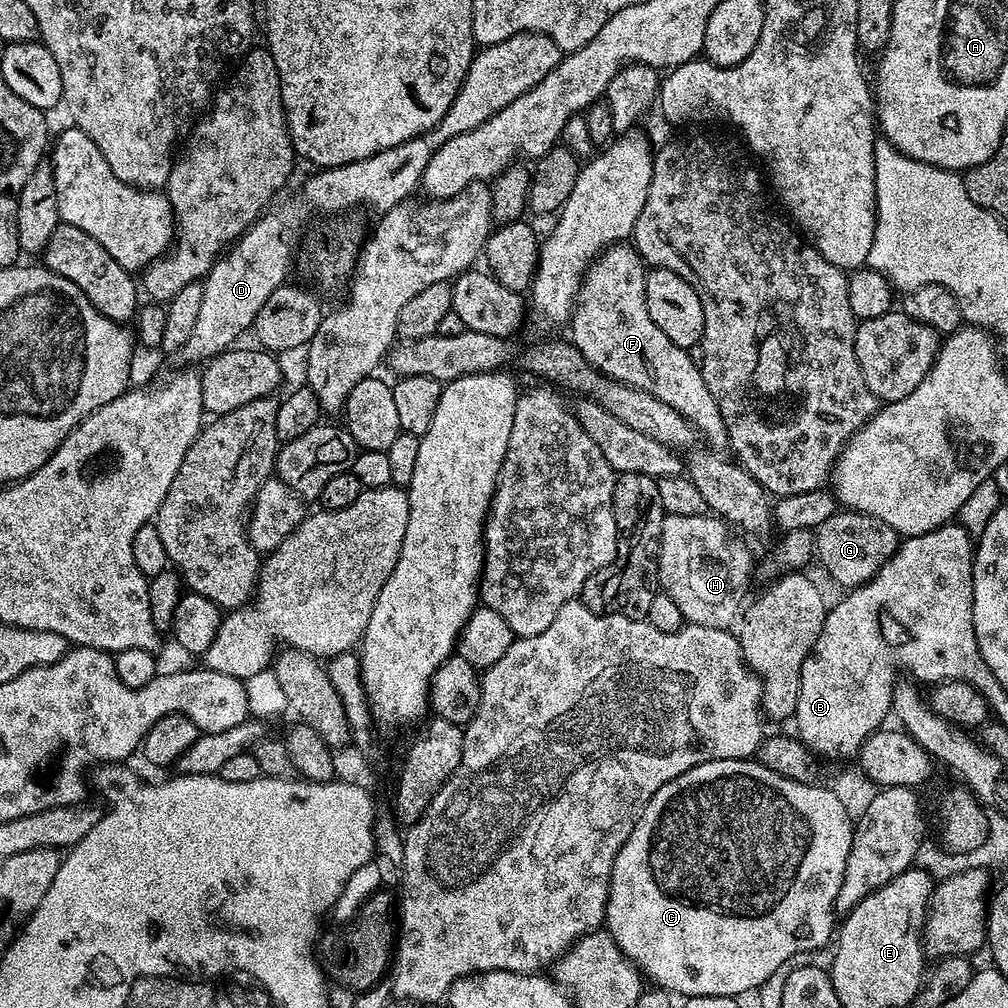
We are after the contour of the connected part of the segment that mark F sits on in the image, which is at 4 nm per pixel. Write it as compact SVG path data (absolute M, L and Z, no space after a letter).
M621 242L611 244L610 247L601 252L600 259L596 260L584 276L583 282L580 283L580 295L576 298L576 307L572 309L572 318L570 321L570 329L572 328L571 343L576 345L576 349L582 354L582 358L586 358L586 362L590 362L603 376L609 376L612 380L617 380L623 384L629 384L635 388L646 390L650 394L654 394L654 398L662 398L662 402L666 402L666 406L674 406L674 410L678 410L678 414L682 414L696 428L697 433L702 437L703 443L712 450L724 450L729 447L728 431L726 430L726 422L722 422L722 410L718 410L718 402L714 402L714 394L710 394L710 386L706 386L706 382L700 373L700 364L692 361L689 349L674 346L674 342L670 342L670 338L666 338L666 334L662 334L662 330L658 330L658 326L654 326L654 322L650 318L650 310L646 310L646 265L631 243Z

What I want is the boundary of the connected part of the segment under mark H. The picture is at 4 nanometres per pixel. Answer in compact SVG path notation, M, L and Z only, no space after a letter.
M715 514L665 515L660 535L659 587L674 600L687 623L727 629L737 623L749 599L748 587L752 584L752 576L754 580L752 552L739 538Z

